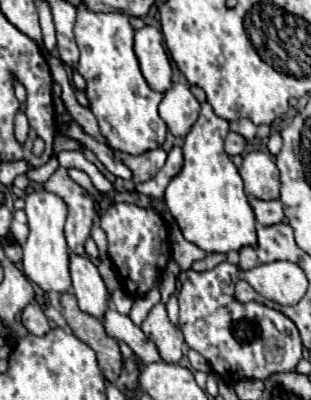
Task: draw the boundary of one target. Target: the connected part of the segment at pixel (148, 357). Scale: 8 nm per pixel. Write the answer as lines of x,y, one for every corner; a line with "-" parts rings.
110,307
104,317
102,317
104,329
106,333
116,339
116,341
124,341
144,363
154,363
160,361
158,349
154,347
154,343
142,333
140,327
136,327
130,317
120,315
114,307

